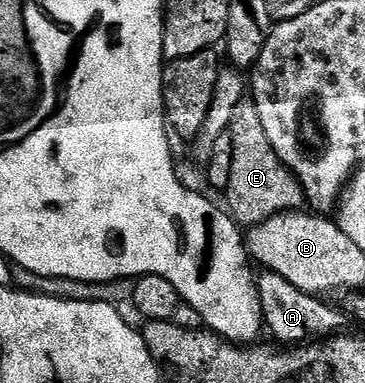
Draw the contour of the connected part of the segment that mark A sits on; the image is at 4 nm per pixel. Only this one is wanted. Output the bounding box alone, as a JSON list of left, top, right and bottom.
[258,270,344,344]

